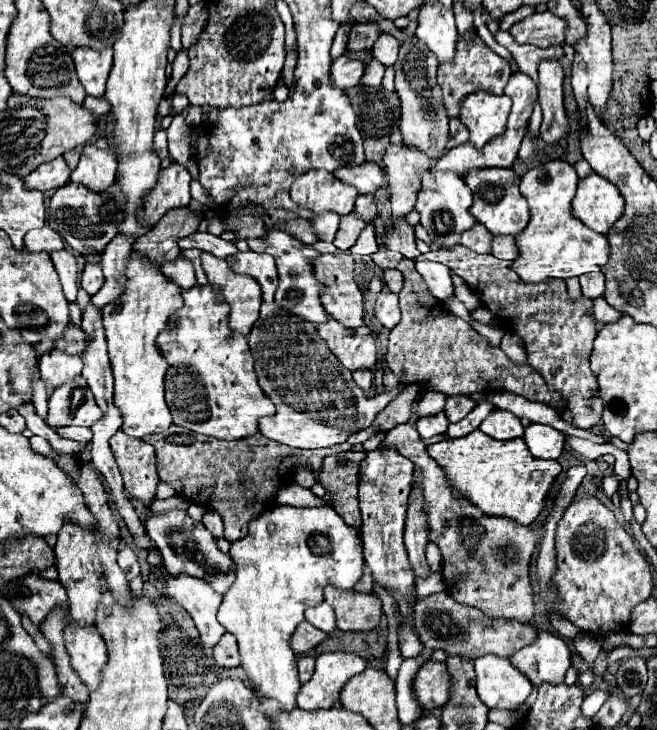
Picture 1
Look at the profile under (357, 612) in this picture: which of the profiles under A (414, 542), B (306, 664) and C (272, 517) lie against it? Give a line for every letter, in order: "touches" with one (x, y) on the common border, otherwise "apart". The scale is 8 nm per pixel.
A: apart
B: apart
C: touches (335, 586)

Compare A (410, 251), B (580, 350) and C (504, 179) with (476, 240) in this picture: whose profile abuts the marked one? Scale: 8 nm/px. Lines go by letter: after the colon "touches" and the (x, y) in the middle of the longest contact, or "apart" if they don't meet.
A: apart
B: touches (474, 250)
C: touches (486, 228)

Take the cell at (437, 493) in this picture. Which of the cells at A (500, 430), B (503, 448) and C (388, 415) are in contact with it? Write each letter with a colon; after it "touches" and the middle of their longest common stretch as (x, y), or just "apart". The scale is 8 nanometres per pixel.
A: apart
B: touches (466, 498)
C: touches (397, 425)

